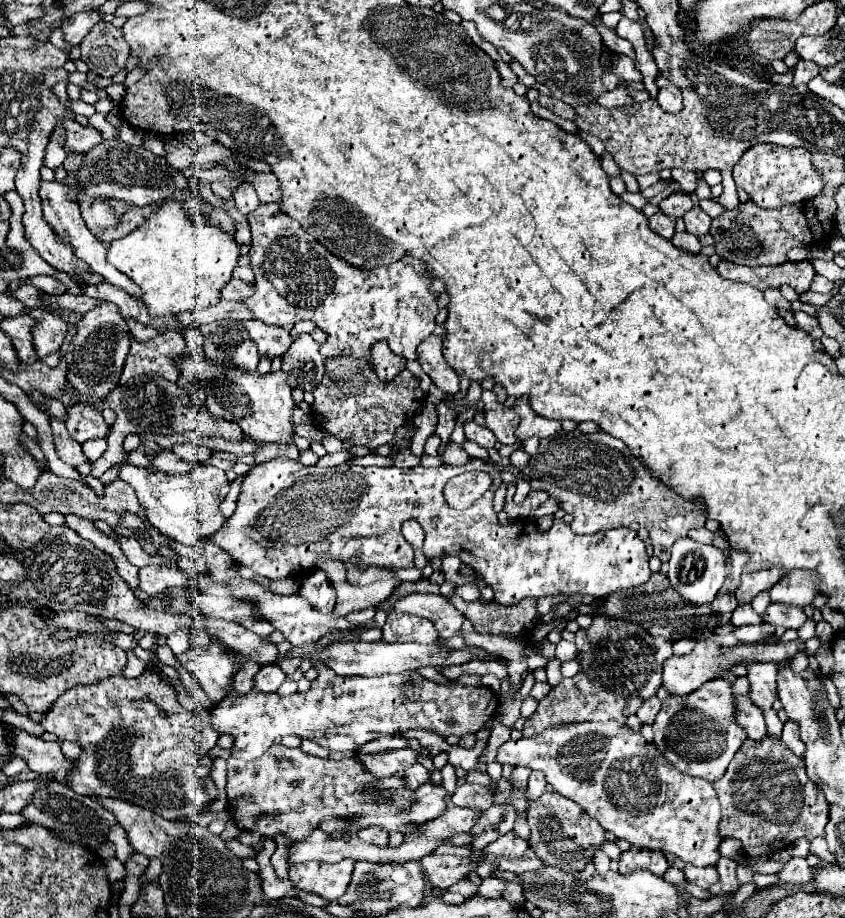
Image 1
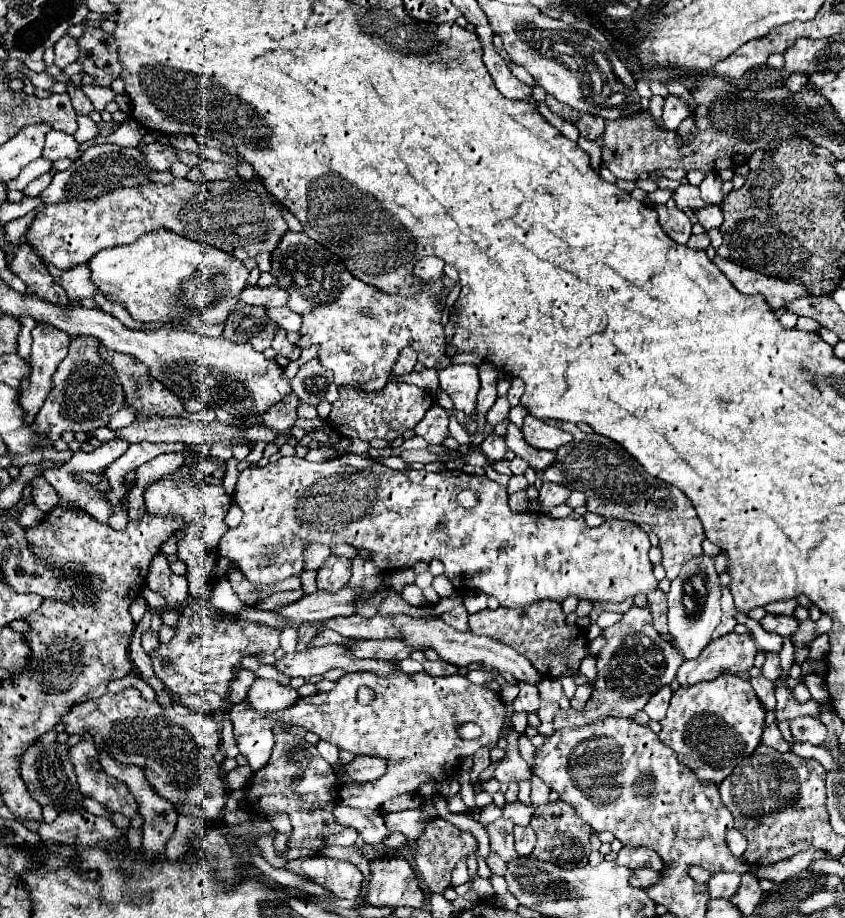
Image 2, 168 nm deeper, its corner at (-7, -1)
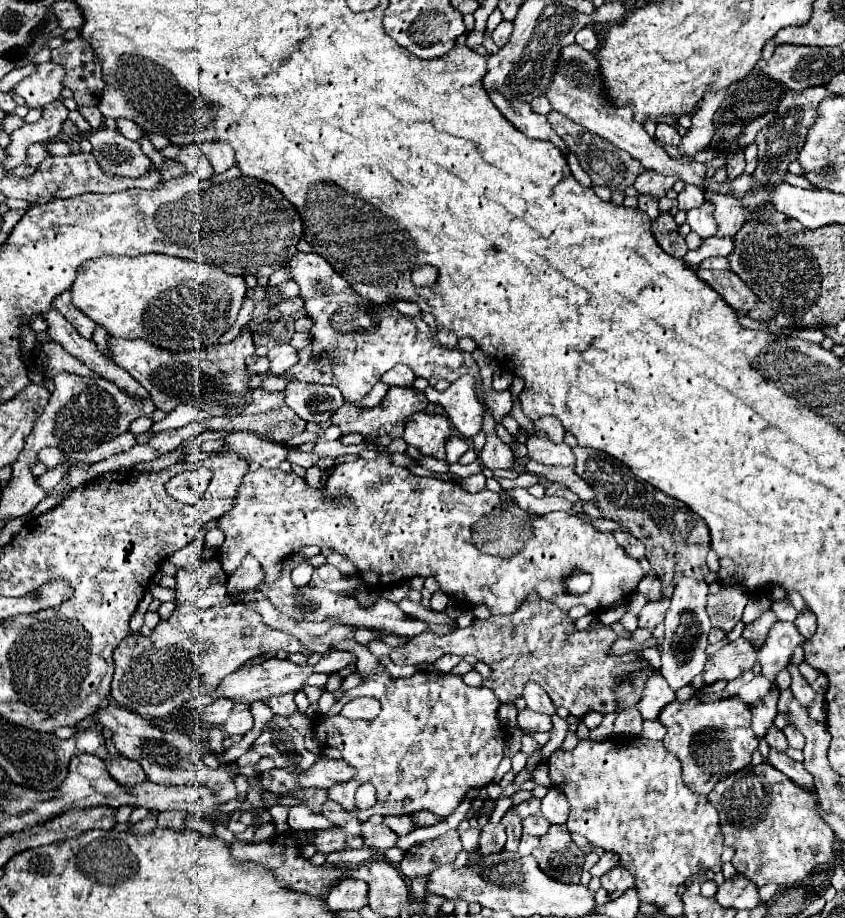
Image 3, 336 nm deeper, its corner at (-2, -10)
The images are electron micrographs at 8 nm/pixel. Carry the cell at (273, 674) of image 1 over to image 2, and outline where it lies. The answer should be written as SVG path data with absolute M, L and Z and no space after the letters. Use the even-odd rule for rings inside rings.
M256 679L246 699L258 711L280 711L294 705L298 693L290 685L278 685L276 681L270 679Z

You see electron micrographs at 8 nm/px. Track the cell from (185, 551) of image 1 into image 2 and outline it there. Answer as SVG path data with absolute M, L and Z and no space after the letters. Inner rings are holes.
M344 453L326 463L308 463L306 459L292 455L280 457L266 467L250 465L244 469L232 497L244 511L244 517L236 529L228 529L222 536L218 555L238 565L254 585L268 585L300 575L304 569L302 553L308 545L332 545L332 541L338 539L340 543L372 549L374 563L382 565L383 572L412 567L416 561L428 563L432 559L440 559L446 565L446 577L458 591L484 591L486 595L494 595L506 609L524 609L526 605L544 599L562 601L570 595L590 601L620 603L638 593L648 595L658 587L648 559L648 533L640 525L606 521L600 527L588 527L584 517L576 513L566 519L554 519L544 513L513 512L508 507L506 487L486 475L466 475L464 471L428 473L424 469L396 471L354 453ZM466 487L480 493L480 503L474 509L462 509L456 505L454 497ZM470 511L482 513L478 519L472 519Z

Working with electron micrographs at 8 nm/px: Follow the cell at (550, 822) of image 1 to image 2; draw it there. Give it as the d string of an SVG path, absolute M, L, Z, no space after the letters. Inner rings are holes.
M558 799L558 801L550 801L546 805L538 805L536 813L532 815L530 827L536 831L538 835L538 843L532 851L532 857L540 859L540 861L548 861L554 863L558 867L584 867L590 855L590 825L586 825L586 821L582 821L582 817L578 817L578 813L574 811L572 805L568 805L566 801Z

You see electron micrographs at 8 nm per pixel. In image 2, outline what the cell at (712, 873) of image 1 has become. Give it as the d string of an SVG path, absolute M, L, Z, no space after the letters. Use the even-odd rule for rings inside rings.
M712 873L706 885L708 885L708 895L712 899L718 897L730 899L740 885L740 873Z

